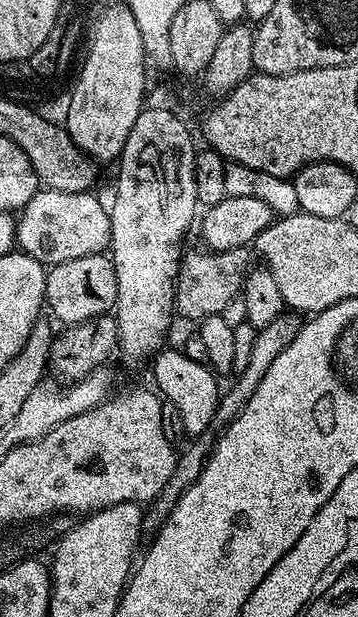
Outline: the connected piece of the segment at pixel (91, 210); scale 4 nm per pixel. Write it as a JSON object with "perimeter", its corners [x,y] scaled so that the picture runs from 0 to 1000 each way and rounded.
{"perimeter":[[[131,305],[103,308],[45,353],[45,399],[126,434],[159,431],[184,421],[218,421],[218,415],[293,410],[313,389],[313,350],[304,335],[293,329],[288,334],[263,316],[257,311],[162,311]]]}

